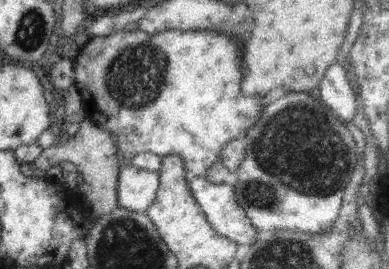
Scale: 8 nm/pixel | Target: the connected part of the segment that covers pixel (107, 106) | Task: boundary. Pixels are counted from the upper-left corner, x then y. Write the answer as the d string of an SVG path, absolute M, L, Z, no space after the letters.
M141 29L129 31L117 31L108 36L91 37L77 52L77 57L73 60L73 70L75 72L74 85L78 88L83 104L85 105L87 118L92 120L97 126L110 130L113 137L117 138L118 151L127 158L133 158L140 152L152 152L160 157L175 154L182 158L186 174L190 176L205 176L207 170L215 161L220 160L221 149L225 144L231 144L231 140L237 140L245 134L249 134L248 128L256 125L260 121L262 113L263 96L245 96L241 92L242 81L242 52L240 51L240 40L230 34L221 34L216 30L164 30L160 33L149 34Z

